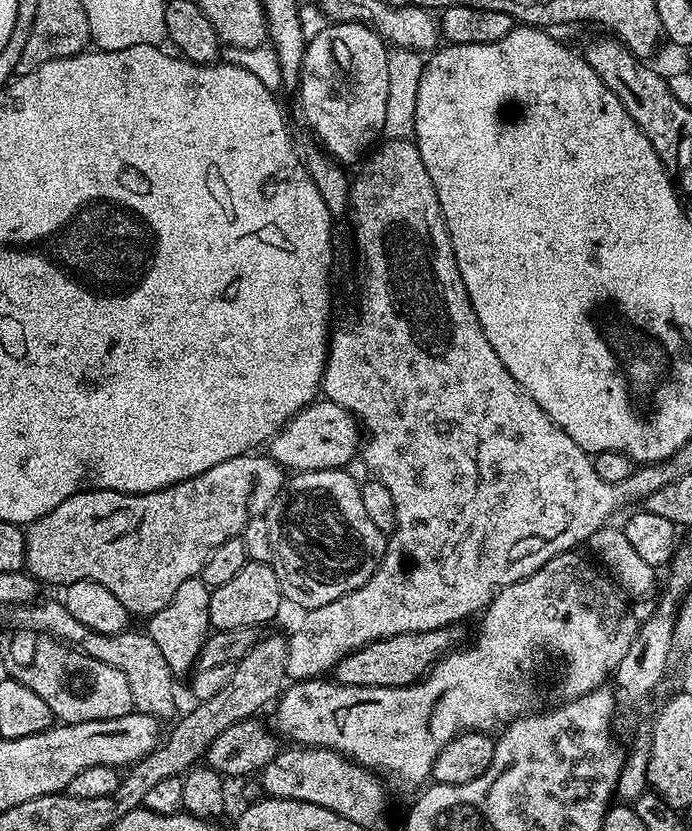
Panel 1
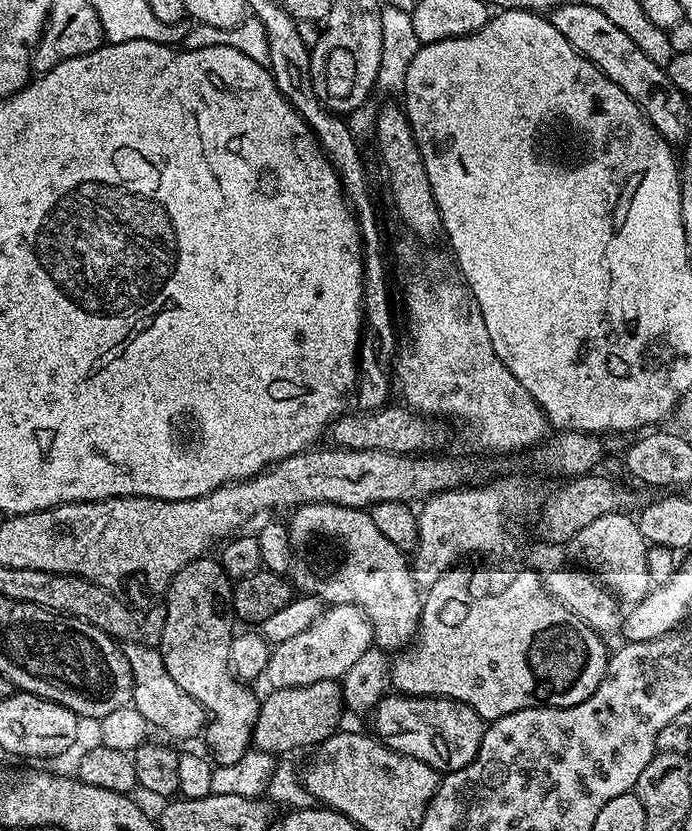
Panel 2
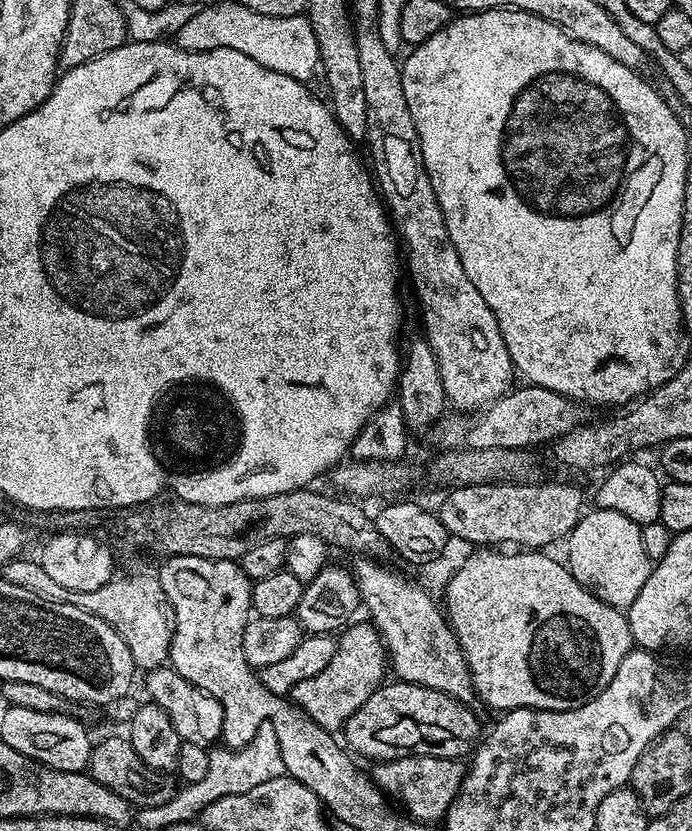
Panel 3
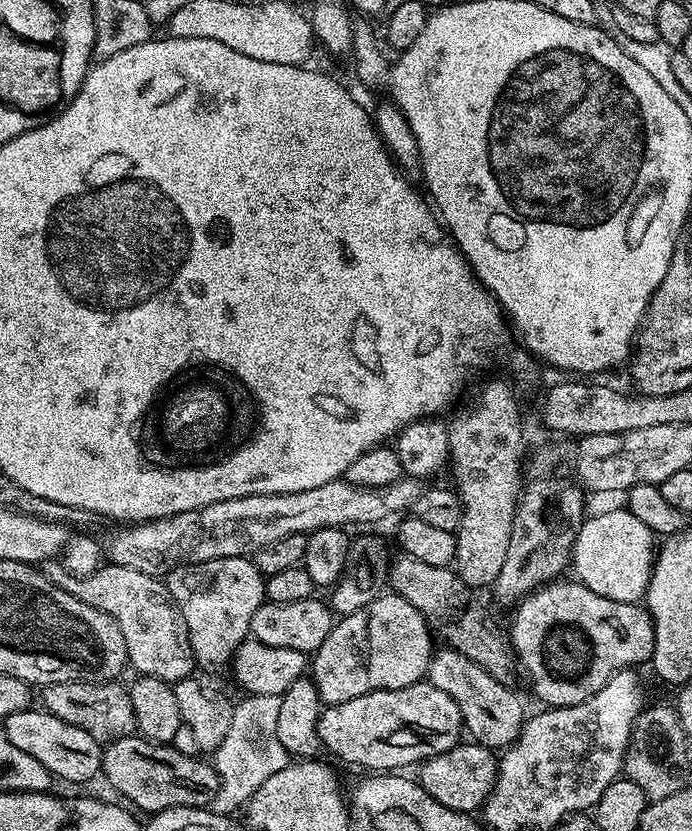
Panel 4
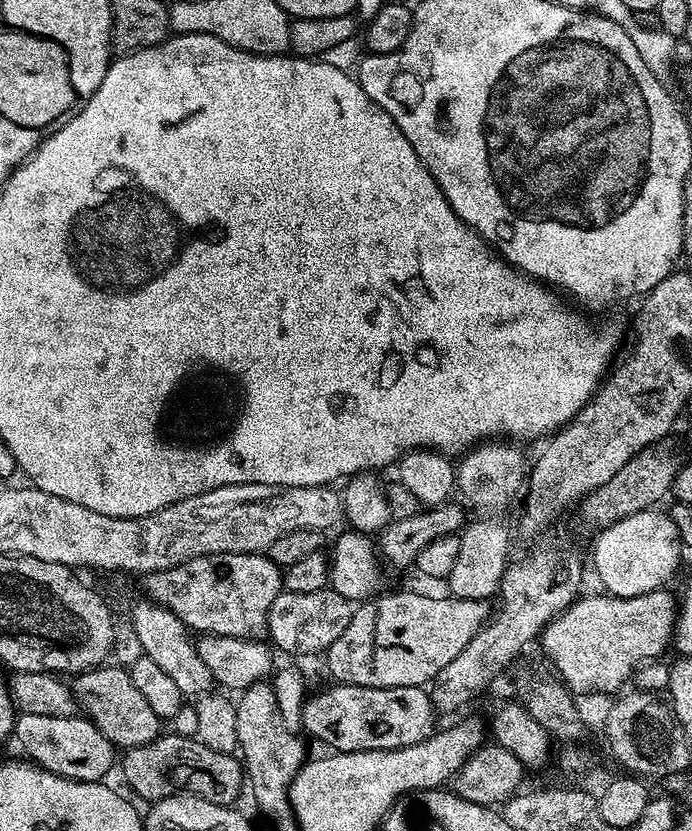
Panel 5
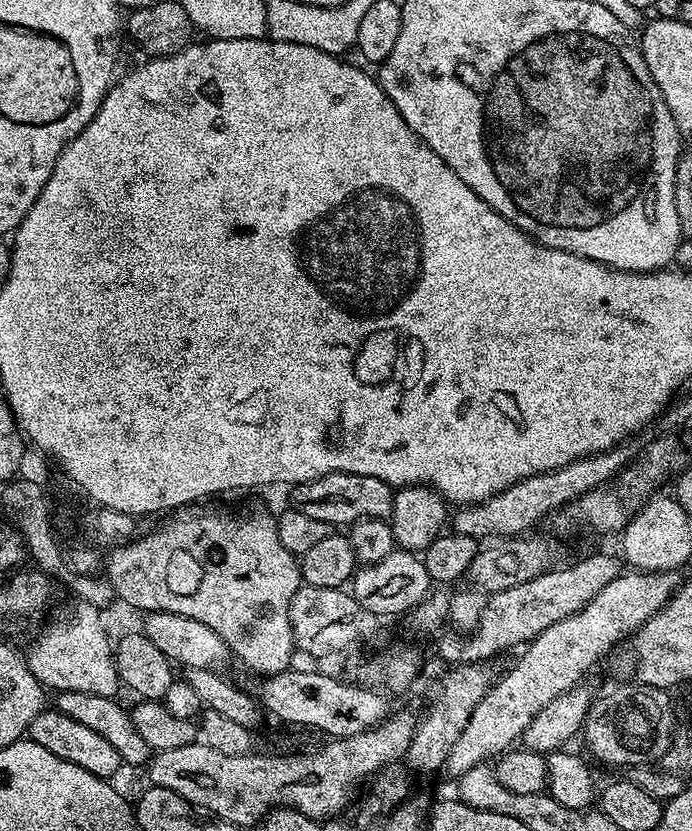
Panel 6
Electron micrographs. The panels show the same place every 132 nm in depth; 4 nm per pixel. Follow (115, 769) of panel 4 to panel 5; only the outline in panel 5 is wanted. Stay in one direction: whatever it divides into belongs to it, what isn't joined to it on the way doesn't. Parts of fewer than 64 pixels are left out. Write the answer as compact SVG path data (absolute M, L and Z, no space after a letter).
M162 734L154 742L127 749L123 756L125 782L147 802L184 793L232 806L240 796L240 787L246 784L241 761L235 755L215 752L202 741L187 736Z

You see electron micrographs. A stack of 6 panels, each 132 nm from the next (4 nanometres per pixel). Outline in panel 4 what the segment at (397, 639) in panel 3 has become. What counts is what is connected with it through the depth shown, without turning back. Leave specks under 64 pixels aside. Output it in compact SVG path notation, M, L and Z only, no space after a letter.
M440 646L432 653L432 661L428 667L427 683L433 684L438 690L450 694L458 706L460 716L473 741L484 748L503 750L520 737L524 729L526 711L524 704L511 691L509 685L498 682L482 666L478 666L470 658L466 658L458 650Z

